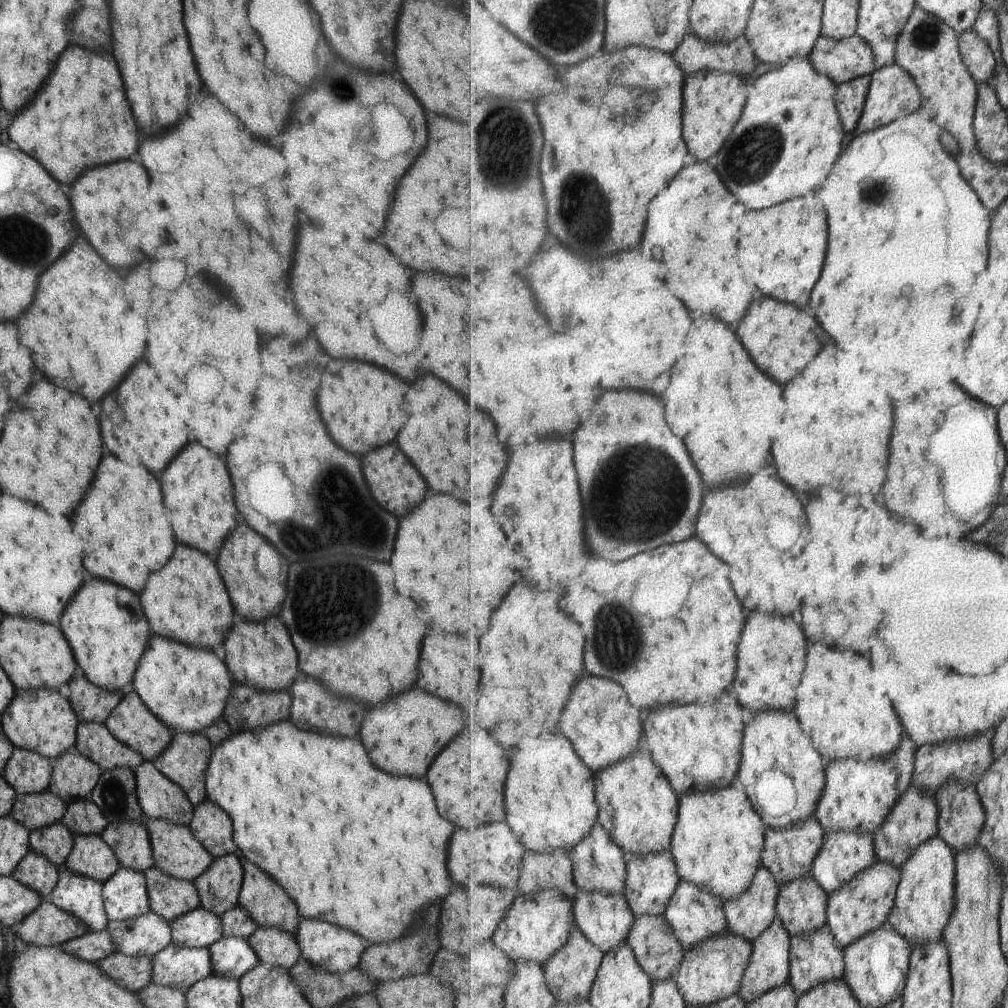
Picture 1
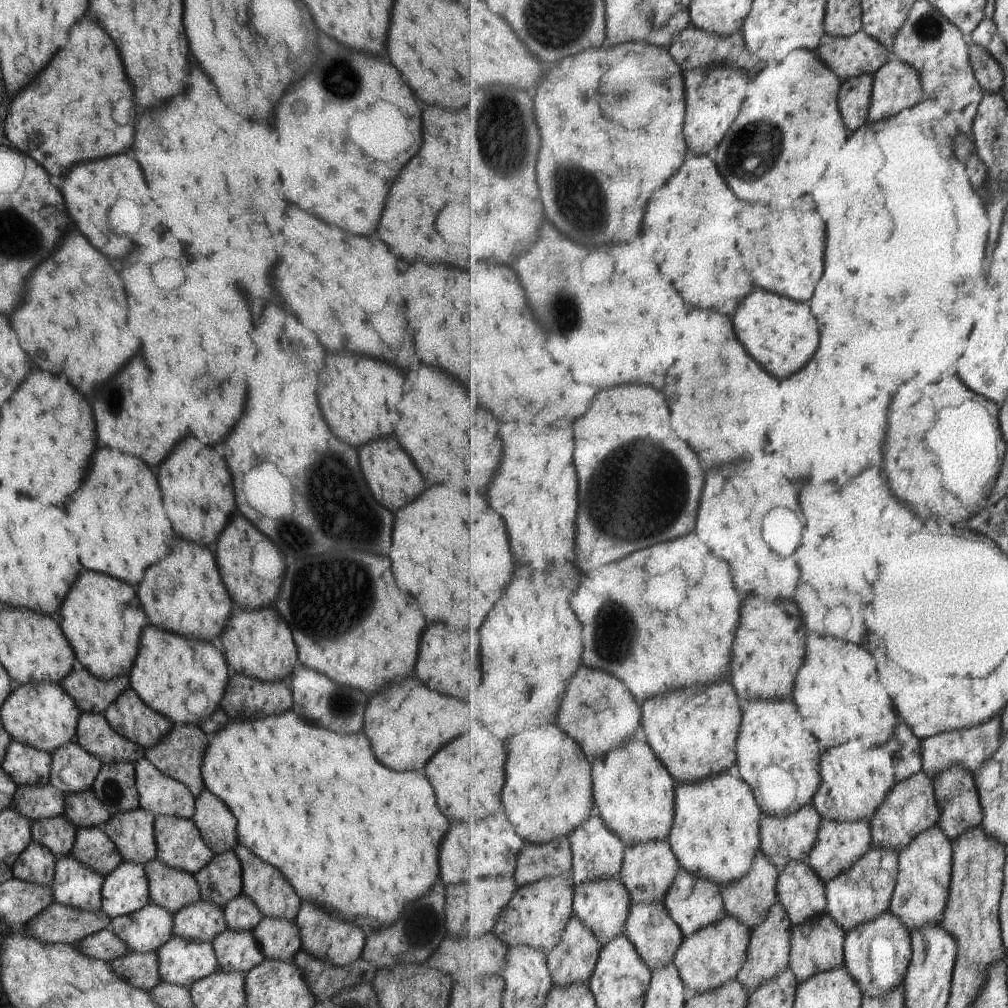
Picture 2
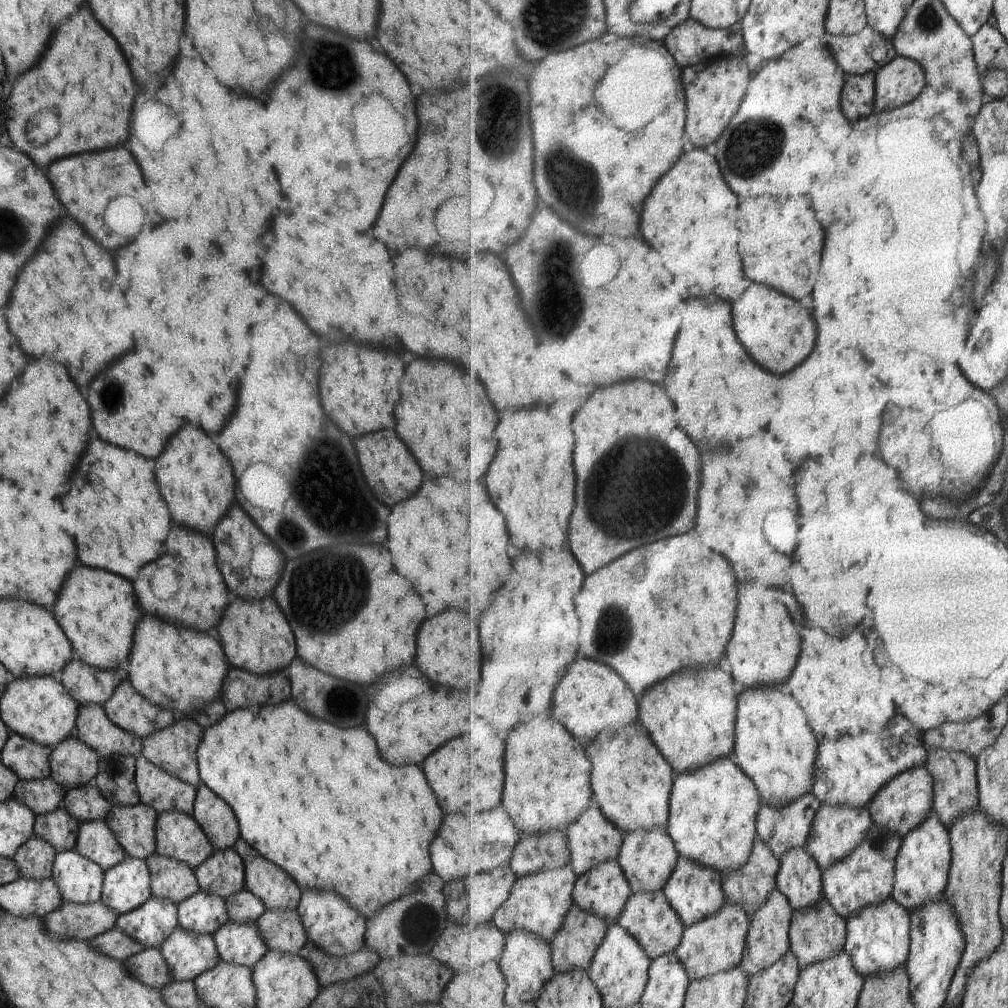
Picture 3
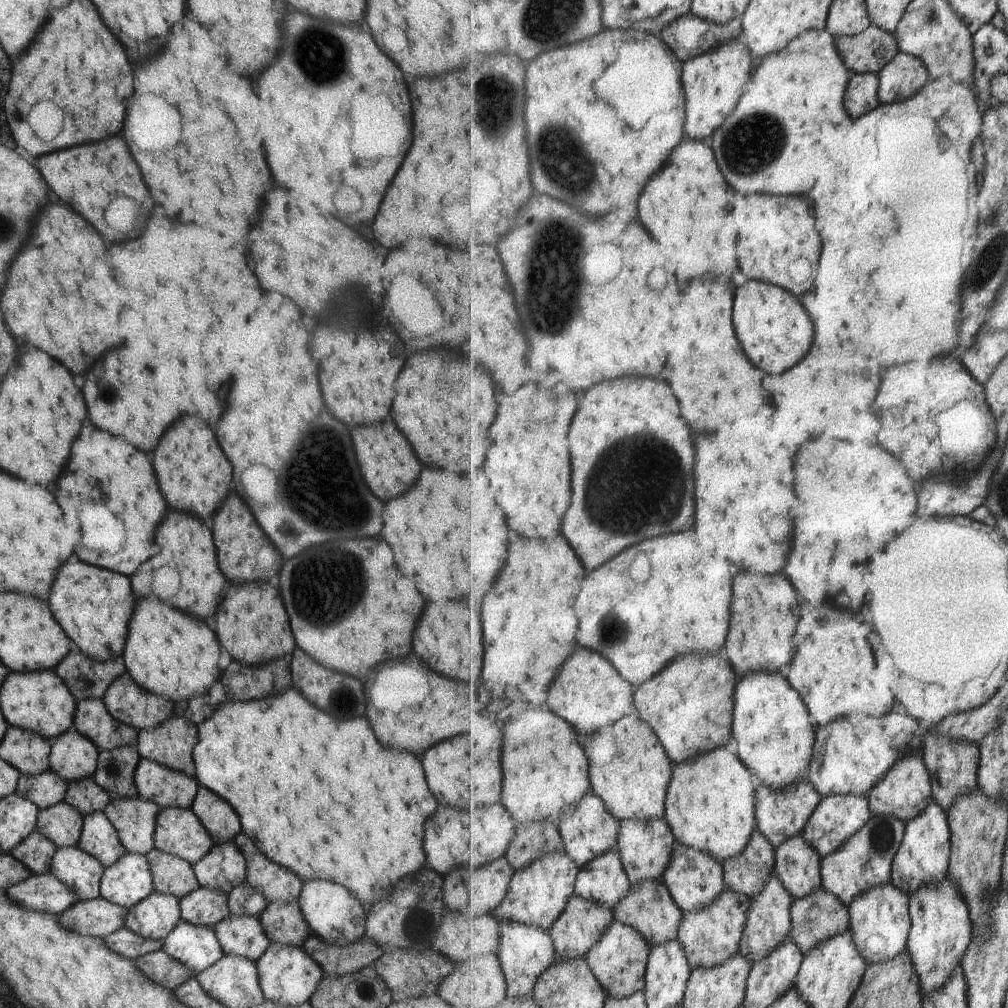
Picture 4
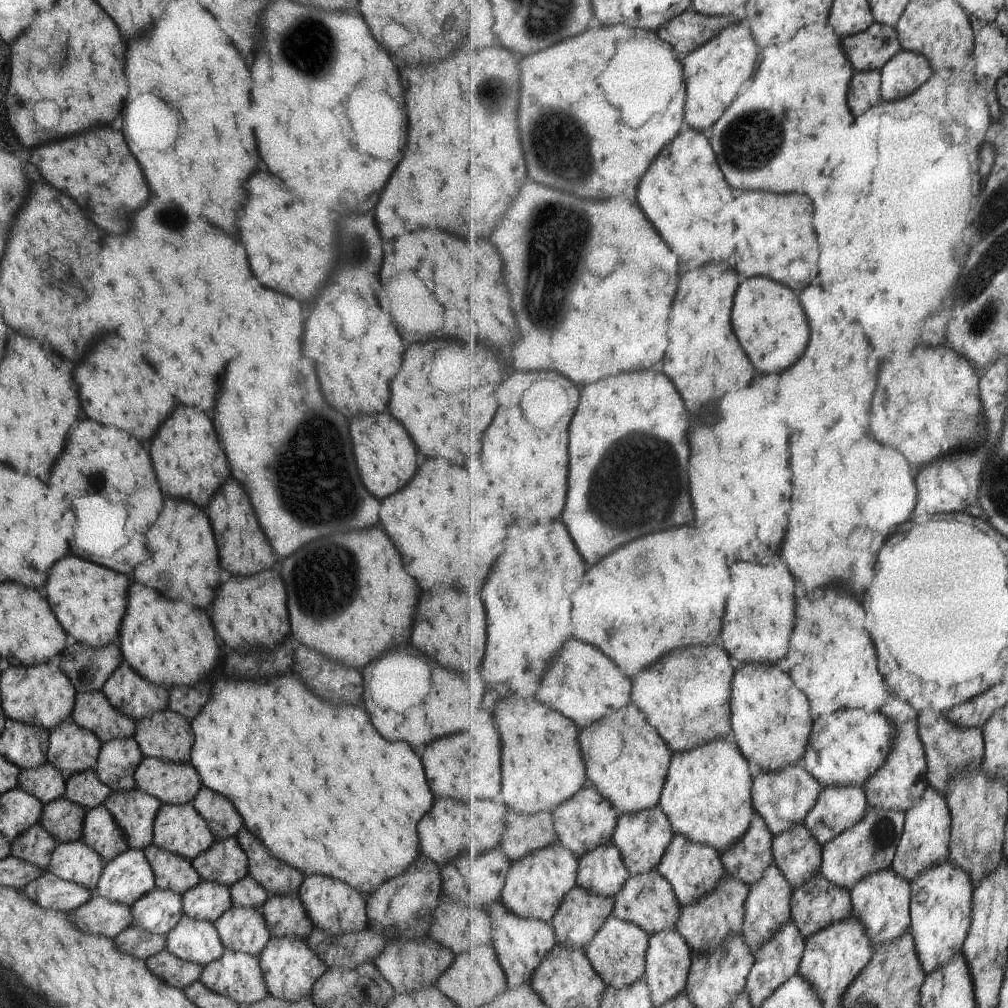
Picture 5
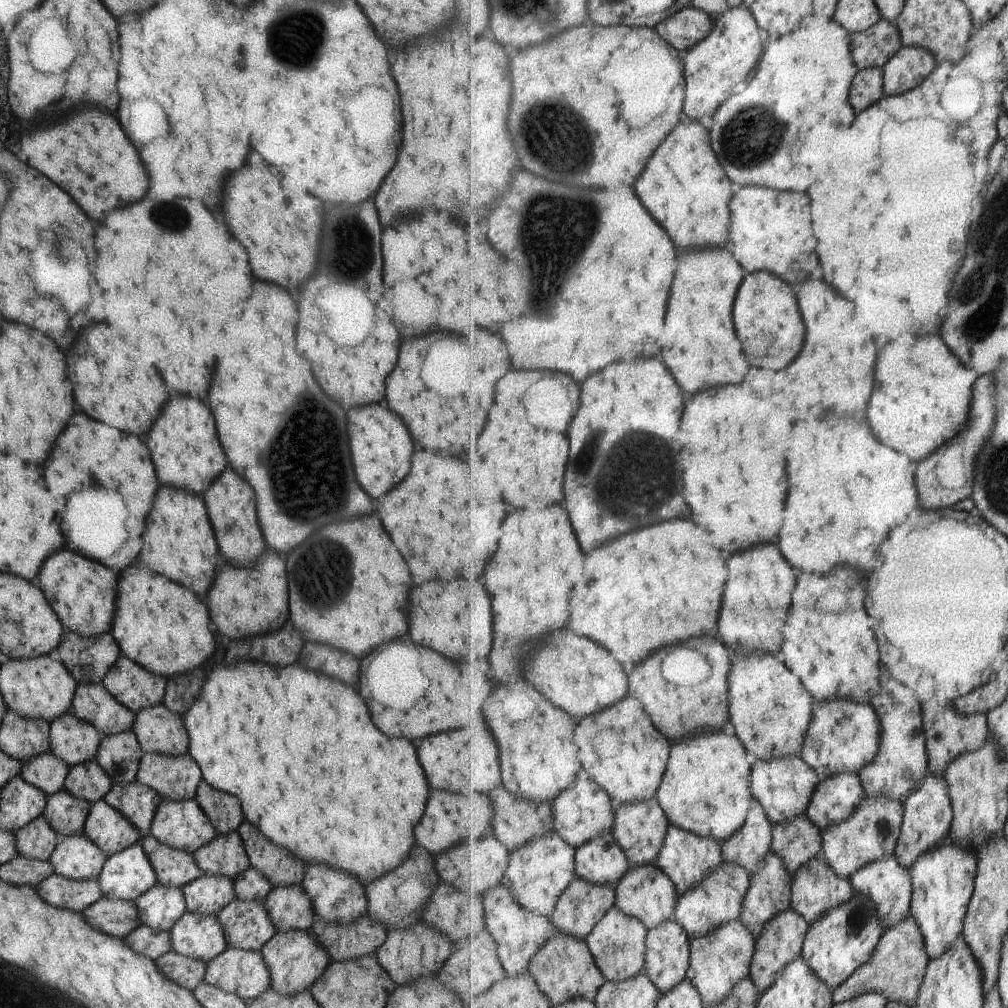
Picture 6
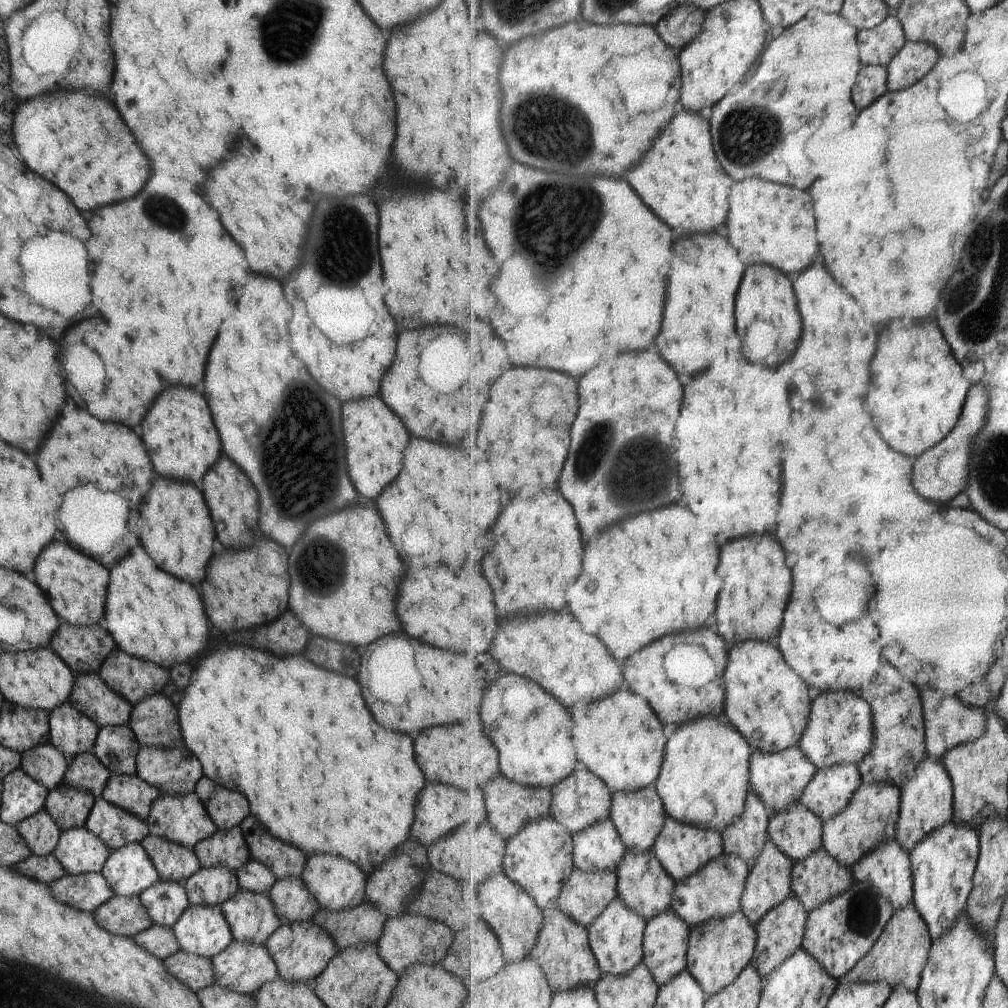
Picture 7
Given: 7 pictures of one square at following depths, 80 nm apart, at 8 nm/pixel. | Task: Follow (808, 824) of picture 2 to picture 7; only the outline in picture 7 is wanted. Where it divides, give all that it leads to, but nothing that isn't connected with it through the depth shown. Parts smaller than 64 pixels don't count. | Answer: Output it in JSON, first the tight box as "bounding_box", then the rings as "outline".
{"bounding_box":[750,745,817,817],"outline":[[[799,745],[773,754],[753,751],[750,763],[751,791],[765,802],[767,813],[771,817],[792,805],[794,801],[799,802],[813,778],[816,778],[817,772],[816,764],[809,759]]]}

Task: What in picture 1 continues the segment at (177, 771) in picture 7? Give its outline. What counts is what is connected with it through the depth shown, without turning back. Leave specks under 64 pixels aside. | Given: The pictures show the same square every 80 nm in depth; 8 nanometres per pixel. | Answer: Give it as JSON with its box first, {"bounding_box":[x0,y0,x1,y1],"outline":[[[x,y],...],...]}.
{"bounding_box":[133,760,194,824],"outline":[[[144,760],[133,771],[137,802],[146,818],[189,824],[194,806],[178,784],[163,776],[151,761]]]}

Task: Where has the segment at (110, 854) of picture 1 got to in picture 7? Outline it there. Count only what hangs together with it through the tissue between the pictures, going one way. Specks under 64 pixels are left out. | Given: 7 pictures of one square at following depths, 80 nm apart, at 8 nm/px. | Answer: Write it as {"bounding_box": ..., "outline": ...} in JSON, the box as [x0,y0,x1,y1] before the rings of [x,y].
{"bounding_box":[84,797,148,851],"outline":[[[100,797],[94,800],[85,818],[84,828],[89,830],[90,834],[95,834],[110,851],[133,842],[140,843],[148,834],[145,820]]]}

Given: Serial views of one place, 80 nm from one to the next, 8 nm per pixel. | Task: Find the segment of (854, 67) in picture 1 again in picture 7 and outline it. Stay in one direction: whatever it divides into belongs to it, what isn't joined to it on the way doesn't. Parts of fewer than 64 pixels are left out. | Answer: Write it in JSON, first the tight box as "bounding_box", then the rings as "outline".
{"bounding_box":[857,12,908,68],"outline":[[[891,12],[880,26],[861,30],[857,42],[860,43],[863,65],[882,65],[888,68],[897,54],[904,49],[908,36],[905,35],[900,19],[895,12]]]}

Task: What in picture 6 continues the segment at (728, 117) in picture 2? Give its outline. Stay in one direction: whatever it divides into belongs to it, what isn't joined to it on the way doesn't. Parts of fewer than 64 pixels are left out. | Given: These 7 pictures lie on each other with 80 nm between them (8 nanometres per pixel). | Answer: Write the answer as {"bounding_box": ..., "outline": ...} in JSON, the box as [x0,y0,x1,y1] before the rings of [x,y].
{"bounding_box":[679,6,761,120],"outline":[[[735,6],[723,14],[717,14],[711,34],[679,55],[684,66],[686,87],[684,114],[692,120],[713,116],[719,110],[719,106],[734,95],[741,88],[741,84],[749,78],[753,68],[759,64],[761,54],[761,26],[757,24],[757,18],[753,16],[750,7]]]}

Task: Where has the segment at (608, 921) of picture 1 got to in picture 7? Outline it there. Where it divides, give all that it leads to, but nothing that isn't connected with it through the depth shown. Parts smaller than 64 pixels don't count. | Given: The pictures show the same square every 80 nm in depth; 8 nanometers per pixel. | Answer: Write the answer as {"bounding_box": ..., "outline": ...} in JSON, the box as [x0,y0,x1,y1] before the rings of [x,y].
{"bounding_box":[573,818,628,872],"outline":[[[611,818],[595,822],[589,828],[573,834],[574,866],[589,872],[617,871],[628,854],[624,839]]]}

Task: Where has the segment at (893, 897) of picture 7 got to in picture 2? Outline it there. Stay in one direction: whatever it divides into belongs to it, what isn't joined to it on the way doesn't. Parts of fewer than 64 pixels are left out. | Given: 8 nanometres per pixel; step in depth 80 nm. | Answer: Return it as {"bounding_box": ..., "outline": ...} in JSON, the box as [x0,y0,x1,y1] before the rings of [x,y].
{"bounding_box":[844,910,912,996],"outline":[[[887,910],[873,922],[859,924],[857,928],[849,930],[844,954],[847,970],[849,974],[853,974],[863,995],[881,996],[881,994],[891,992],[891,988],[904,984],[909,964],[912,962],[912,934],[909,933],[909,928],[901,922],[901,918],[893,914],[893,910]]]}

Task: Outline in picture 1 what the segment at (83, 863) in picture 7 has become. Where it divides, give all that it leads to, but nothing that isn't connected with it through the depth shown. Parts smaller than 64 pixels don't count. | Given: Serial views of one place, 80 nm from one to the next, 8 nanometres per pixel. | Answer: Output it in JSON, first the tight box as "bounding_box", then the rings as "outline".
{"bounding_box":[46,866,108,932],"outline":[[[61,866],[58,868],[57,882],[46,899],[58,909],[83,921],[91,932],[105,929],[108,921],[101,893],[100,882],[73,874]]]}

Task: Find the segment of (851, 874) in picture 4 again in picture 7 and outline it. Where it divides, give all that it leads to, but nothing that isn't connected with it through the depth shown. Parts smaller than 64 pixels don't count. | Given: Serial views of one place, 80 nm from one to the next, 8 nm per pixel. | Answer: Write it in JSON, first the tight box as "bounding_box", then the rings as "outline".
{"bounding_box":[824,782,901,868],"outline":[[[862,782],[849,806],[835,818],[824,823],[824,846],[845,866],[852,868],[865,854],[876,850],[883,842],[897,837],[897,822],[901,815],[900,788],[891,782]]]}

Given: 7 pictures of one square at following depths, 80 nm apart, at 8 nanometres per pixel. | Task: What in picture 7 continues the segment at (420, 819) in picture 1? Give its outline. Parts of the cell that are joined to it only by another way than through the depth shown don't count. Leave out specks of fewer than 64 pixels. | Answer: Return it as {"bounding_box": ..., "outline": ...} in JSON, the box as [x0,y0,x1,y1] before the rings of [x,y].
{"bounding_box":[176,646,423,875],"outline":[[[233,646],[233,648],[227,648],[225,654],[219,654],[219,650],[215,650],[207,658],[199,660],[197,668],[191,672],[189,686],[185,688],[183,698],[181,698],[176,711],[178,712],[182,744],[197,756],[203,775],[227,790],[237,790],[237,794],[243,794],[249,802],[249,814],[255,816],[259,822],[263,822],[263,826],[275,838],[281,838],[307,854],[327,852],[333,856],[343,856],[349,862],[357,864],[367,875],[373,868],[377,868],[385,862],[385,858],[391,854],[389,850],[393,850],[397,844],[401,844],[405,838],[409,837],[409,826],[413,822],[415,794],[419,794],[419,790],[423,786],[423,774],[413,760],[413,744],[407,734],[385,730],[373,720],[371,712],[367,710],[367,706],[361,698],[361,690],[353,678],[345,678],[345,676],[333,674],[333,672],[321,670],[321,668],[313,666],[311,662],[307,662],[303,656],[275,658],[275,656],[259,652],[259,650]]]}

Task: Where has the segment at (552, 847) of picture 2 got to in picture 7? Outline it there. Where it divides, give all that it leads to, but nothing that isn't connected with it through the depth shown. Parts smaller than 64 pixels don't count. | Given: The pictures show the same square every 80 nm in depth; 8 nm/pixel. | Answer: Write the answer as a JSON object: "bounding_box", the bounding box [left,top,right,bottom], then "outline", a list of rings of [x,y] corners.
{"bounding_box":[483,776,552,841],"outline":[[[499,776],[497,780],[487,782],[483,786],[485,806],[488,808],[488,822],[497,828],[505,841],[511,840],[519,830],[525,828],[525,824],[547,818],[551,815],[552,789],[543,786],[523,786],[511,782],[507,776]]]}

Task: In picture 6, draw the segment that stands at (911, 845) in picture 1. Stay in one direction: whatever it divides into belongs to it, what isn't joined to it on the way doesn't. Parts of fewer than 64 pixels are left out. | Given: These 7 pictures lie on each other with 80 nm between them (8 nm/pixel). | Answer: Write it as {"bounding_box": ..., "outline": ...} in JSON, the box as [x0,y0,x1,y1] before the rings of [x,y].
{"bounding_box":[858,674,928,800],"outline":[[[885,674],[881,676],[881,694],[873,698],[871,704],[877,710],[878,717],[882,724],[882,744],[878,756],[871,764],[867,764],[863,770],[858,773],[864,787],[864,793],[869,794],[871,798],[889,798],[889,800],[904,800],[911,790],[921,788],[927,772],[928,766],[928,748],[925,748],[925,732],[923,732],[923,718],[921,718],[922,704],[916,701],[914,692],[911,692],[907,686],[899,682],[891,682],[891,676]]]}

